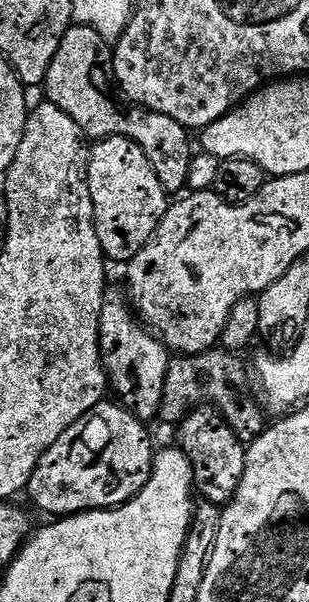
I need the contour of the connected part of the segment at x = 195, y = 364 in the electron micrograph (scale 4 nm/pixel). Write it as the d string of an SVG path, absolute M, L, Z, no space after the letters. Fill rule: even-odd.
M220 346L208 348L205 352L197 352L194 356L181 354L170 359L167 382L163 386L160 419L177 426L189 415L191 406L212 406L225 417L231 430L235 430L241 441L256 440L267 427L266 413L258 397L256 400L252 390L249 389L251 372L250 369L249 372L245 369L241 359L238 353L226 352Z

